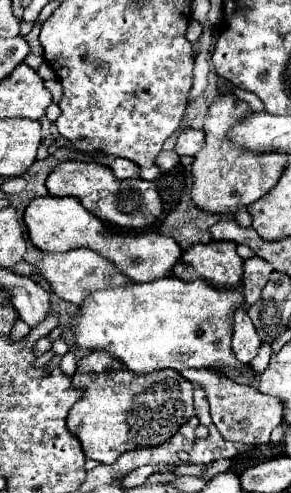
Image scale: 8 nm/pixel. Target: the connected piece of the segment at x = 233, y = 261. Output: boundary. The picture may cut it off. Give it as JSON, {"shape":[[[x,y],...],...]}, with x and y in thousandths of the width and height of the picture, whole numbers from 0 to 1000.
{"shape":[[[804,491],[667,495],[625,511],[591,556],[619,568],[708,568],[742,584],[804,584],[825,576],[838,527],[811,515]]]}

